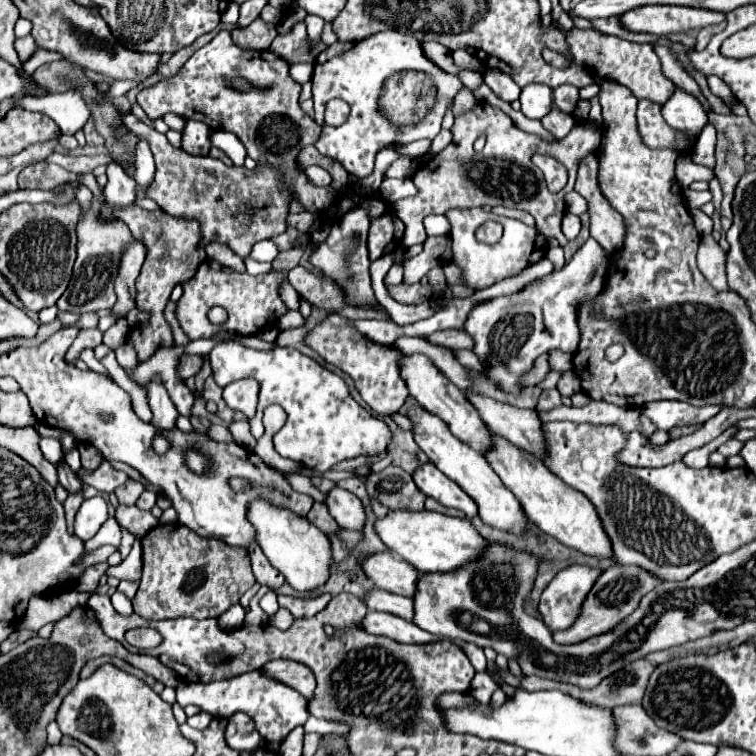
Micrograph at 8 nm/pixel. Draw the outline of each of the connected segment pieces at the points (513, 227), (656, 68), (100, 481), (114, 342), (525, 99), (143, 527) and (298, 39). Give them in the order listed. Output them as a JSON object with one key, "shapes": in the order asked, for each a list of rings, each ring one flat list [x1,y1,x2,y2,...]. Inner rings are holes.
{"shapes":[[[481,207,453,209,453,211,447,211,445,215,451,223,451,241,453,241,451,261,461,269,461,281,465,287,485,289,489,285,495,285,495,283,507,279,507,277,519,275,521,271,535,265,537,261,541,261,547,255,547,249,549,249,547,239,535,227,527,227,519,219,499,217,499,215,483,211],[489,219,503,225,503,239,495,245,485,245,475,239,475,229,479,227,479,223,485,223]],[[573,29,567,33,567,43,571,47,571,55,577,65,589,69,599,77,607,77,631,89,637,99,649,99,663,105,673,93,673,83,663,75,661,63,649,43,631,43,619,39,615,35,601,35,597,31]],[[103,461,101,467,99,467,97,471,93,471,93,473,89,473,89,475,91,475,91,483,87,483,87,485,95,487,95,489,99,489,99,491,103,491,103,493,115,491,117,487,125,485,127,479,129,479,127,473,115,471,107,461]],[[119,319,109,331,105,331,105,335,103,335,103,343,107,345,107,347,111,347,111,349,117,349,117,347,121,347,123,343,125,343,125,335,127,335,127,331,129,331,129,325,127,325,127,321,123,319]],[[529,83,521,91,521,113,529,119,543,119,553,107,553,97,547,85]],[[119,505,117,507,117,513,115,513,115,519,119,521,121,527,125,527,135,539,141,539,149,529,153,529,159,521,151,515,151,511,141,511,139,507,131,505,131,507,125,507,125,505]],[[295,23,289,33,279,33,269,51,281,55,287,63,311,63,313,65,313,53,311,53,311,43,305,33,305,23]]]}

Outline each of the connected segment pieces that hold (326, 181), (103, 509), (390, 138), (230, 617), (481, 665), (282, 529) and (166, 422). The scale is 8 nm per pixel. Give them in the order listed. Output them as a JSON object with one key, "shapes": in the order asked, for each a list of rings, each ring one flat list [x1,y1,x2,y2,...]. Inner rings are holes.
{"shapes":[[[311,165,309,169,309,177,313,179,313,183,317,183,317,185,321,185,321,187,329,187,331,185,331,175,325,171,325,169,321,169,319,165]],[[103,497,85,499,75,515,75,535,83,541,91,539,107,519,107,503]],[[381,31,369,37,363,37,355,43,335,43,329,45,325,51,319,53,315,61,315,73,313,73,313,101,315,101,315,121,323,127,321,139,315,143,315,147,337,161,343,163,347,173,355,177,367,177,373,171,375,155,389,147,389,145,407,145,415,139,435,139,435,135,441,131,443,117,447,113,449,103,453,97,461,91,463,83,457,75,445,73,441,67,437,67,429,57,425,57,421,43,411,35,409,31],[395,71,425,71,433,77,433,83,437,87,437,99,431,113,417,125,391,125,377,109,377,99,381,93,381,85,387,77,391,77],[341,97,349,103,351,113,347,121,339,127,329,127,323,123,323,111,329,99]],[[233,605,231,609,227,609,221,617,217,617,217,623,221,629,229,631,229,629,235,629,235,627,241,627,243,625,243,619,245,619,245,611,241,605]],[[457,643,467,655,469,655,469,661,471,665,475,667,475,671,485,671,485,655,483,655,483,649,479,649,477,645,473,643]],[[253,501,249,507,249,521,253,523,257,531,257,541,263,553,267,555,269,563,283,573,285,581,301,591,309,593,321,585,327,583,331,575,331,563,333,563,333,553,331,553,331,541,329,537,317,529,311,521,305,517,299,517,287,509,273,507,267,501]],[[157,377,147,385,147,391,149,391,149,405,153,411,151,425,155,425,159,431,175,429,175,421,177,421,179,413]]]}

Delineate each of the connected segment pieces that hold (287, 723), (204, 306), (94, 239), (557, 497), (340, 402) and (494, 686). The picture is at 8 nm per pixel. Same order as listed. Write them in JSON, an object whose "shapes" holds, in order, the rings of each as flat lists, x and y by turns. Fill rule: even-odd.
{"shapes":[[[251,671,251,673,245,673,241,677,235,677,235,679,211,681,207,685,181,681,177,685,177,703,181,707,193,703,193,705,217,715,217,717,227,717,235,711,249,713,257,721,257,731,263,737,263,741,267,743,267,749,275,751,275,753,279,751,285,737,295,727,305,725,305,721,309,719,309,713,305,711,307,699,299,691,295,691,283,683,277,683,275,679,269,679,259,671]],[[207,257,199,265,197,273,189,281,181,283,183,295,177,302,176,315,179,317,183,331,189,335,189,339,209,339,221,331,229,331,235,335,253,335,289,311,289,307,281,301,281,295,279,295,279,287,285,281,287,281,287,275,281,271,251,276,223,267,215,259],[215,305,227,309,229,313,227,325,223,327,213,327,207,319,207,311]],[[89,211,77,223,77,237,79,243,77,243,77,261,73,267,73,279,67,291,57,301,57,307,61,311,73,311,73,313,101,311,101,309,109,311,117,299,113,291,113,275,117,275,121,247,129,241,131,233,127,231,123,221,115,221,109,225,109,221,97,219,95,211]],[[493,435,493,449,485,453,487,461,503,481,507,489,515,493,521,507,525,509,527,517,547,535,555,537,559,543,597,559,609,559,613,557,613,545,603,529,603,523,597,515,595,505,581,495,579,491,573,491,567,483,557,479,551,471,545,469,545,465,525,451,519,451,517,447,511,447,509,441,503,441,501,437]],[[225,341,209,353,209,361,215,383,219,387,229,385,239,377,253,377,261,383,257,417,251,419,251,433,255,439,265,433,265,407,281,405,285,409,287,421,273,435,275,449,281,457,293,459,315,473,325,473,339,461,353,459,359,455,375,455,389,447,389,427,381,419,367,413,351,397,345,381,339,375,321,367,315,359,299,353,297,349,275,347,273,351,255,351,235,341]],[[475,673,471,681,469,693,479,701,479,703,489,703,491,695,499,689,499,683,489,675,489,673]]]}

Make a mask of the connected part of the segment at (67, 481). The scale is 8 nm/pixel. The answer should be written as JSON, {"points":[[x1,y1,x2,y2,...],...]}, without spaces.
{"points":[[63,459,63,465,59,465,59,483,67,489,67,491,79,491,81,489,81,481,77,479,77,475,71,471,71,467,65,463]]}

